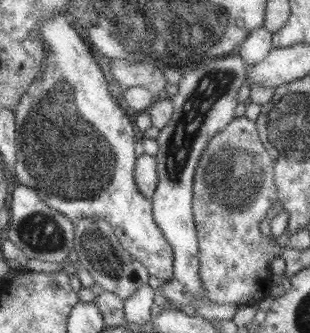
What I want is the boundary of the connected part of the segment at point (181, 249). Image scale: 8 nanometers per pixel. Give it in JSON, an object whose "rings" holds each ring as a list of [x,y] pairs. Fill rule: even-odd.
{"rings":[[[239,53],[221,58],[209,58],[197,69],[182,75],[178,92],[172,97],[174,112],[171,121],[160,129],[156,160],[158,161],[158,186],[152,200],[156,224],[174,251],[174,278],[197,296],[201,303],[209,302],[199,275],[199,246],[192,208],[193,184],[197,164],[208,147],[209,140],[225,129],[239,105],[237,93],[246,81],[246,63]]]}

